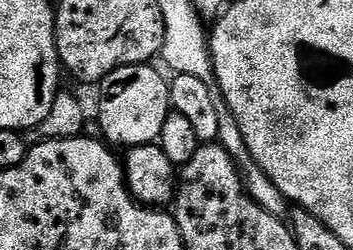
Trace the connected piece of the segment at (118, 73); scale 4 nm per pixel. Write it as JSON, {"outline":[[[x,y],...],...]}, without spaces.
{"outline":[[[143,63],[120,67],[102,79],[99,84],[101,100],[97,103],[97,123],[101,126],[100,134],[104,142],[122,149],[156,144],[171,110],[169,84],[170,80],[164,79],[153,65]]]}

